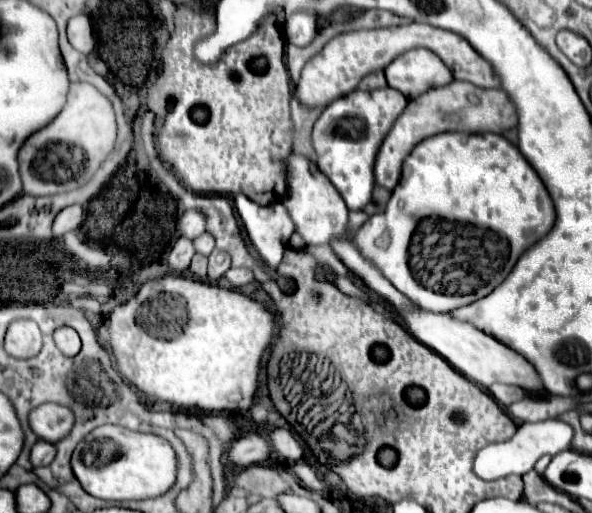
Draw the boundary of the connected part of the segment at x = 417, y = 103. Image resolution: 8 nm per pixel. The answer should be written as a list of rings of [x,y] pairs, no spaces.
[[[454,80],[440,88],[432,88],[432,90],[424,92],[422,96],[408,102],[406,110],[394,122],[392,130],[384,138],[380,152],[376,156],[376,166],[374,166],[376,184],[380,184],[388,190],[394,190],[394,186],[400,180],[402,162],[406,160],[410,150],[418,142],[426,140],[434,134],[442,134],[442,132],[470,132],[470,134],[496,132],[496,134],[502,134],[504,130],[510,130],[516,124],[518,124],[518,114],[514,110],[512,100],[510,100],[510,124],[508,124],[508,94],[502,88],[486,90],[486,88],[478,88],[470,82],[460,82],[460,80]]]

